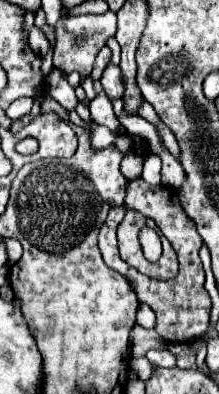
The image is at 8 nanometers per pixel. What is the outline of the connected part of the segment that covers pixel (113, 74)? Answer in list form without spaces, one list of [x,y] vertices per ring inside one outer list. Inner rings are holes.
[[[107,64],[105,70],[103,70],[103,76],[101,76],[101,84],[103,84],[103,90],[107,94],[109,100],[117,100],[123,96],[123,82],[121,82],[121,72],[119,72],[119,66],[115,64]]]

